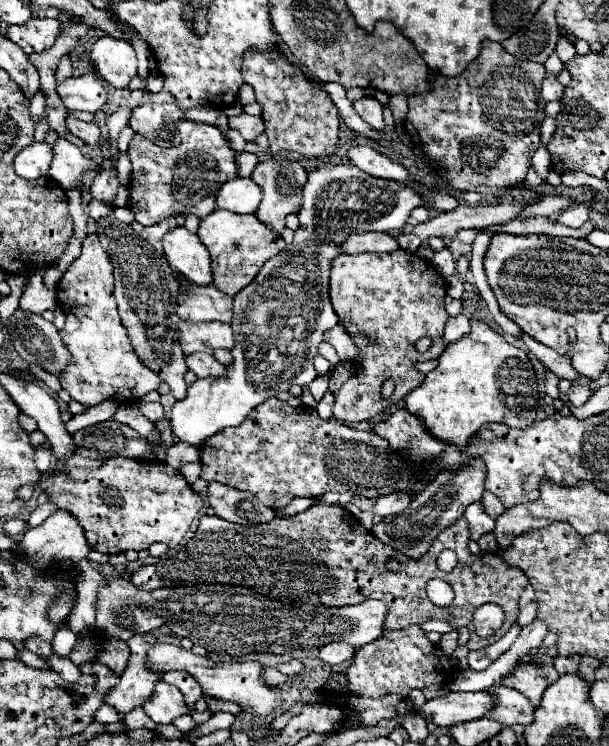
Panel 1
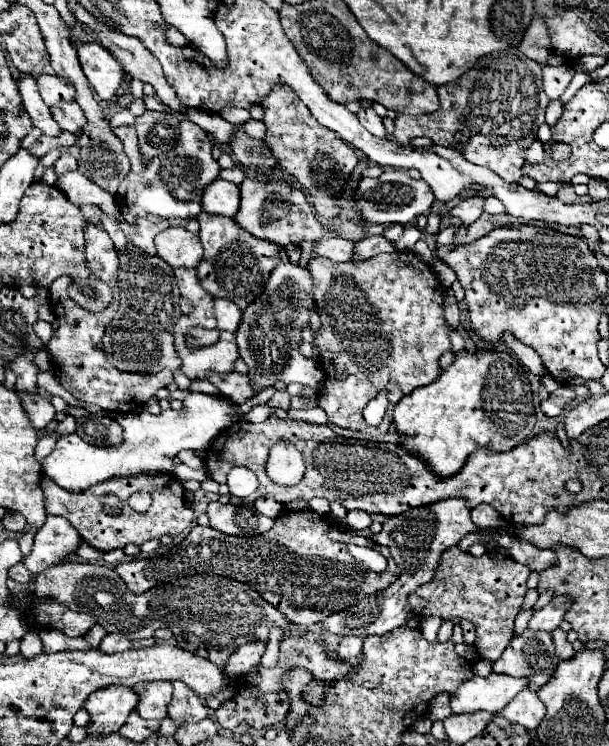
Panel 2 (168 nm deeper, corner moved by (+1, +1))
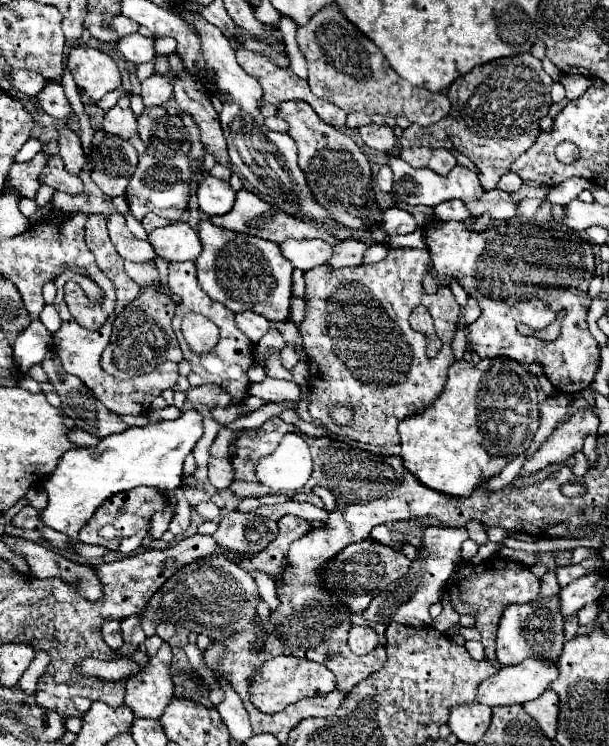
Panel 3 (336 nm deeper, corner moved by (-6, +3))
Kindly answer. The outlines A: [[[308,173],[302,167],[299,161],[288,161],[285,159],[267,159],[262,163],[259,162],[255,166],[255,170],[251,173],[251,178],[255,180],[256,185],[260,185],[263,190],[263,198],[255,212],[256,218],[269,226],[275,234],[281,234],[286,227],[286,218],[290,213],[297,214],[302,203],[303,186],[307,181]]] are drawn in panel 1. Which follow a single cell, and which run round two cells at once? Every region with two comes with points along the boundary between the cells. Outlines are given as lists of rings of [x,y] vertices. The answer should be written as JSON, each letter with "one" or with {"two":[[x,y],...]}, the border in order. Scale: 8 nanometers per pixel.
{"A":"one"}

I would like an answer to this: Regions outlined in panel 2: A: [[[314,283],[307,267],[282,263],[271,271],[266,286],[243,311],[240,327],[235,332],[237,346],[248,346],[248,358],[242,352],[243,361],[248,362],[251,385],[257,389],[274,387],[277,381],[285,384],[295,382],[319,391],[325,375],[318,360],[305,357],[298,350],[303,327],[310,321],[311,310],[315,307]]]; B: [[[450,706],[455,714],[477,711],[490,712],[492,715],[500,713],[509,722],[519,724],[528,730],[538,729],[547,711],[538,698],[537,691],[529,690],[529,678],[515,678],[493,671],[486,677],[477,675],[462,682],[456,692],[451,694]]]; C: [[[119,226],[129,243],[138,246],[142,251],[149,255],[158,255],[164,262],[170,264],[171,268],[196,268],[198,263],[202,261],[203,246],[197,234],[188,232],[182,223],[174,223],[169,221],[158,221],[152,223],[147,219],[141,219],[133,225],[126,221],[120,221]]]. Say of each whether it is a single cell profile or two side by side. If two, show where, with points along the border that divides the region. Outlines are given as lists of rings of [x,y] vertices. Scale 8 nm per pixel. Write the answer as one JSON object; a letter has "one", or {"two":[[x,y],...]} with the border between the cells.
{"A":"one","B":{"two":[[528,689],[522,689],[498,712]]},"C":{"two":[[172,225],[161,230],[153,238],[157,254]]}}

